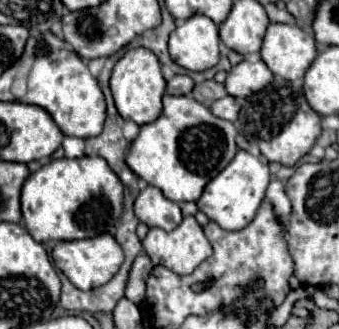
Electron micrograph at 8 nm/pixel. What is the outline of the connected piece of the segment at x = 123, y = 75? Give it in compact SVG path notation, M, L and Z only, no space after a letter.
M145 47L129 49L113 67L111 93L115 99L117 111L123 119L129 119L137 125L155 121L161 115L161 97L165 93L165 79L161 75L161 65L159 65L155 53Z

